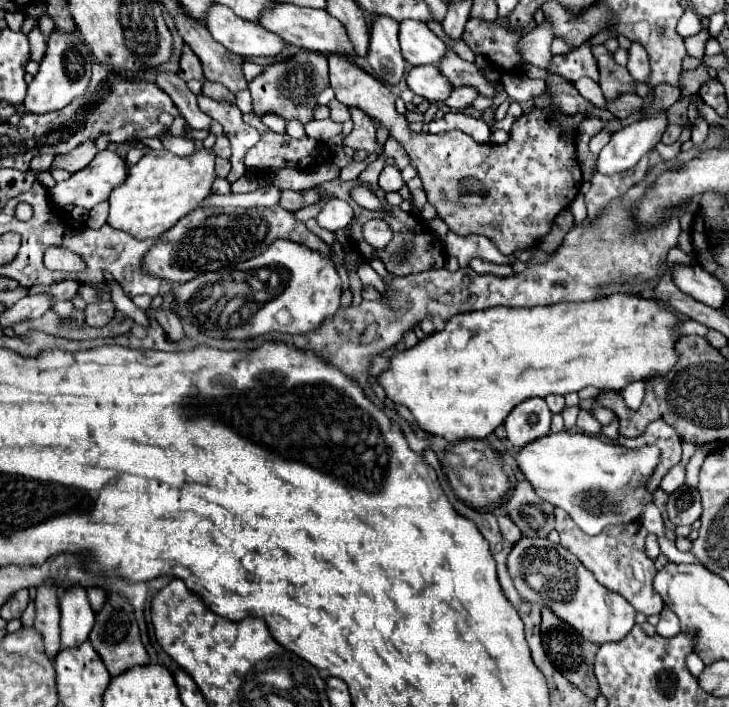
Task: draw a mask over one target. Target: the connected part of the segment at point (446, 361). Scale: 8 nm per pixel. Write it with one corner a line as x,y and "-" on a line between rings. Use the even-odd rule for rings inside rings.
613,293
589,303
557,303
555,307
489,307
487,311
467,311
467,315
449,319
445,329
427,335
415,347
395,351
389,359
389,367
377,375
377,383
393,403
401,403
411,411
415,423
425,433
439,435
449,443
467,439
483,441
523,399
547,397
549,393
567,395
587,385
597,389
623,389
633,381
665,375
677,359
673,349
677,341
677,321
679,319
661,309
655,299
627,293
-
455,323
473,335
463,349
455,349
449,341

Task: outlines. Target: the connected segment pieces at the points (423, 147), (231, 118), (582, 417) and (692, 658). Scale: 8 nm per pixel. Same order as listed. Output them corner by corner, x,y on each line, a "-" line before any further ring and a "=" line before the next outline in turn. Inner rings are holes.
331,53
329,55
329,75
335,97
349,105
365,111
377,127
385,127
389,137
403,145
409,155
409,165
417,169
423,181
427,201
437,209
437,215
447,223
447,227
457,235
483,235
495,243
503,255
513,255
515,251
533,249
551,231
555,217
571,205
583,183
581,169
575,153
575,133
559,131
549,125
549,109
535,109
533,113
521,115
511,129
511,139
503,145
495,143
475,143
463,131
445,131
439,135
413,133
405,115
395,111
395,93
389,85
383,85
377,77
363,71
351,61
349,55
=
203,93
197,97
197,101
199,101
199,109
203,113
207,113
211,119
215,119
223,125
225,135
231,141
231,149
233,149
231,165
233,167
231,167
231,173
229,173
227,181
233,183
233,181
237,181
239,177
245,175
243,157
245,157
247,149
253,147
259,141
259,133
253,127
245,125
237,105
233,105
229,101
215,101
215,99
211,99
=
581,409
577,417
576,426
578,429
588,435
596,435
601,432
601,424
592,417
589,410
=
691,653
691,655
687,657
687,669
691,671
693,677
699,677
699,675
703,673
703,669
705,669
705,663
703,663
695,653

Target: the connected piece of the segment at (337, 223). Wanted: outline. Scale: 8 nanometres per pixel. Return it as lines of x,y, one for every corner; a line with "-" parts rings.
333,197
317,215
317,223
329,231
337,231
347,227
353,221
353,209
347,201

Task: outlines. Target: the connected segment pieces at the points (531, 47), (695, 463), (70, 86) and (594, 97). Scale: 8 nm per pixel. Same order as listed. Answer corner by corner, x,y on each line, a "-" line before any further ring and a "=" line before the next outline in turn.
543,21
541,25
537,25
535,29
531,29
529,33
525,33
519,43
517,43
517,51
521,55
521,59
525,63
531,63
535,67
547,67
549,59
553,57
551,53
551,41
553,41
553,33
547,21
=
697,449
695,455
691,457
691,461
687,465
687,479
685,479
685,483
689,487
697,487
697,483
699,483
699,469
701,469
701,463
703,463
705,457
707,457
707,453
703,453
701,449
=
55,31
47,39
47,51
41,61
41,67
39,67
37,75
33,77
33,81
29,83
27,97
25,97
25,111
43,115
49,111
59,111
59,109
67,107
73,99
83,97
89,87
91,65
93,65
91,53
85,47
85,43
81,41
81,37
77,37
77,33
61,35
=
582,77
578,81
575,82
575,87
585,97
586,99
591,99
591,103
595,103
597,107
605,107
605,97
601,99
599,97
599,93
601,93
601,89
599,89
599,85
588,77

